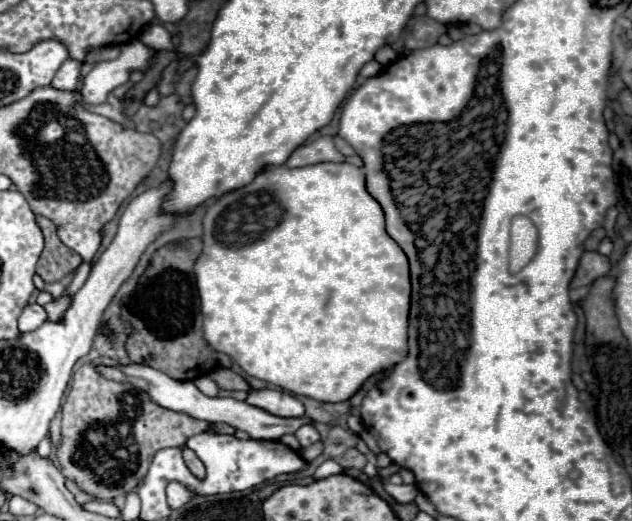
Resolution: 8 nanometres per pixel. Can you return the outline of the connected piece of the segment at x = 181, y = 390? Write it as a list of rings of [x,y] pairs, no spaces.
[[[133,363],[133,365],[123,365],[123,367],[101,367],[101,373],[109,379],[115,379],[115,381],[125,381],[125,383],[133,383],[135,387],[141,387],[145,389],[151,399],[165,407],[165,409],[171,409],[171,411],[181,411],[181,413],[187,413],[187,415],[193,415],[195,419],[203,419],[203,421],[209,421],[209,423],[227,423],[231,425],[233,429],[241,429],[245,433],[249,433],[251,439],[265,439],[265,441],[277,441],[279,437],[283,435],[289,435],[289,433],[295,433],[301,425],[313,425],[313,421],[309,417],[299,417],[299,419],[283,419],[283,417],[275,417],[275,415],[269,415],[267,411],[261,411],[259,407],[253,407],[245,401],[235,401],[231,397],[207,397],[203,395],[193,381],[177,381],[177,379],[169,379],[165,373],[153,369],[153,367],[147,367],[147,365],[139,365],[139,363]]]

